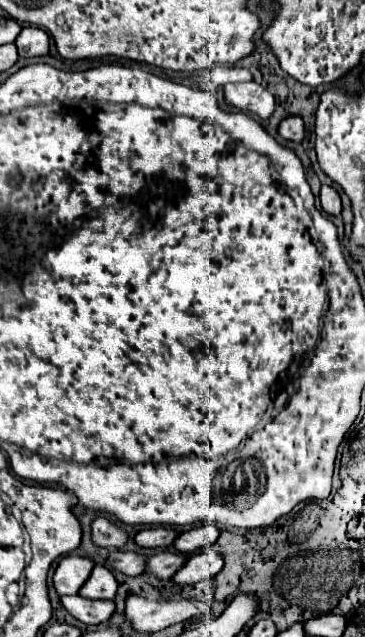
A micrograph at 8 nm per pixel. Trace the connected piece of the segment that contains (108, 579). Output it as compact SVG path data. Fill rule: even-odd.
M95 566L89 580L83 584L79 594L91 600L113 600L117 592L117 580L105 566Z

